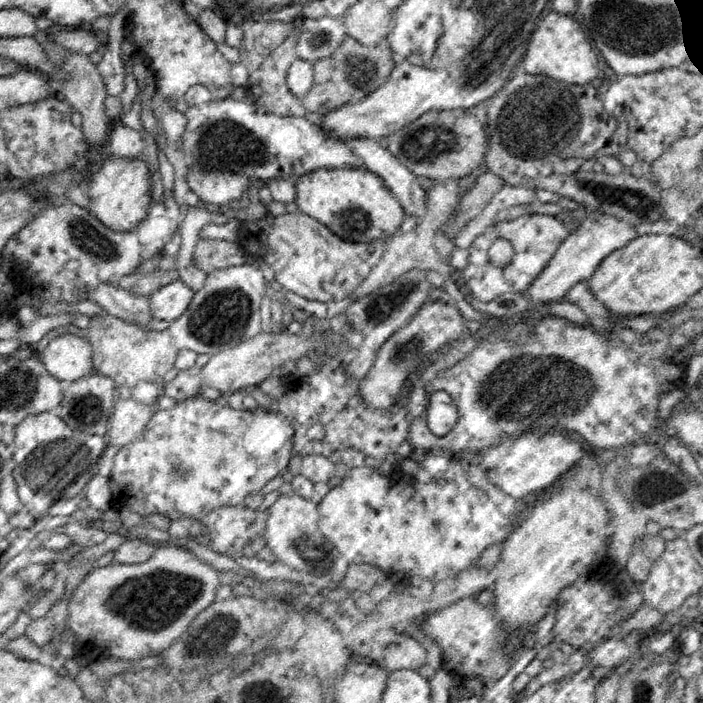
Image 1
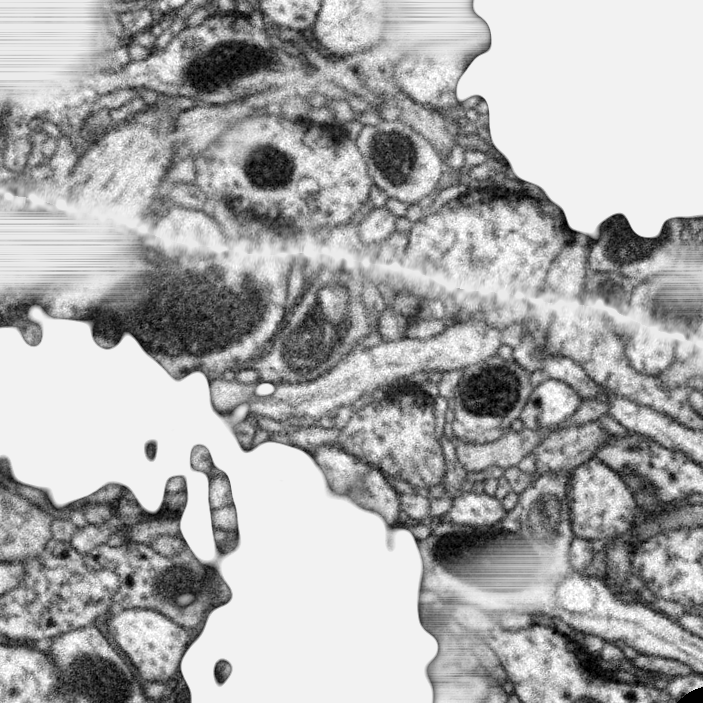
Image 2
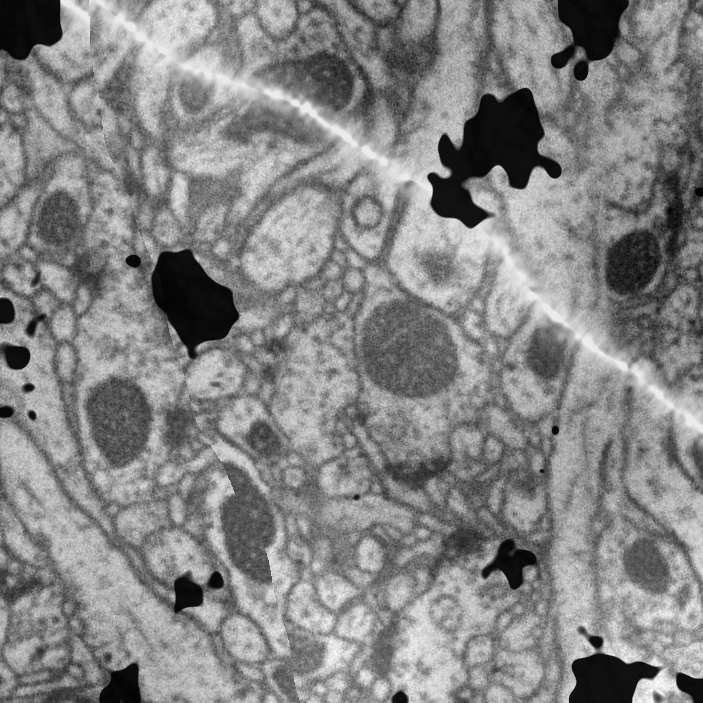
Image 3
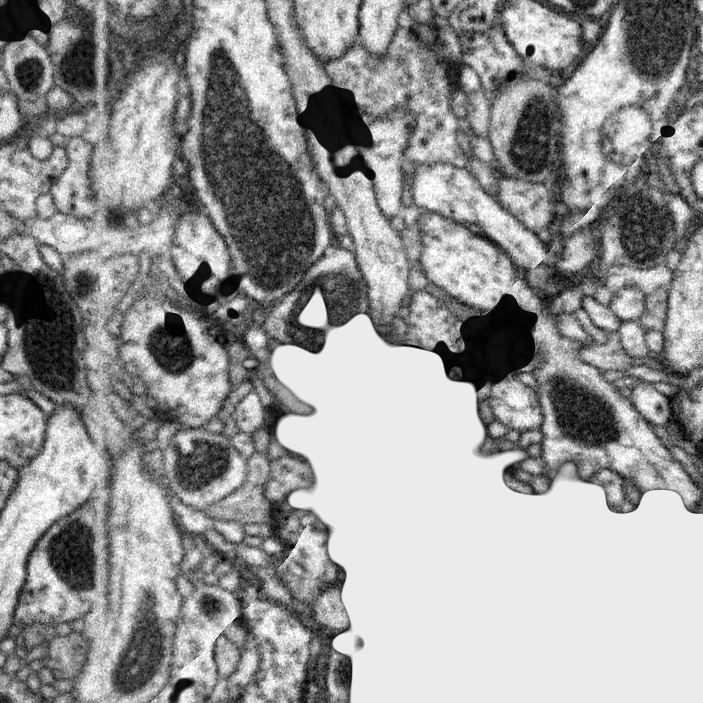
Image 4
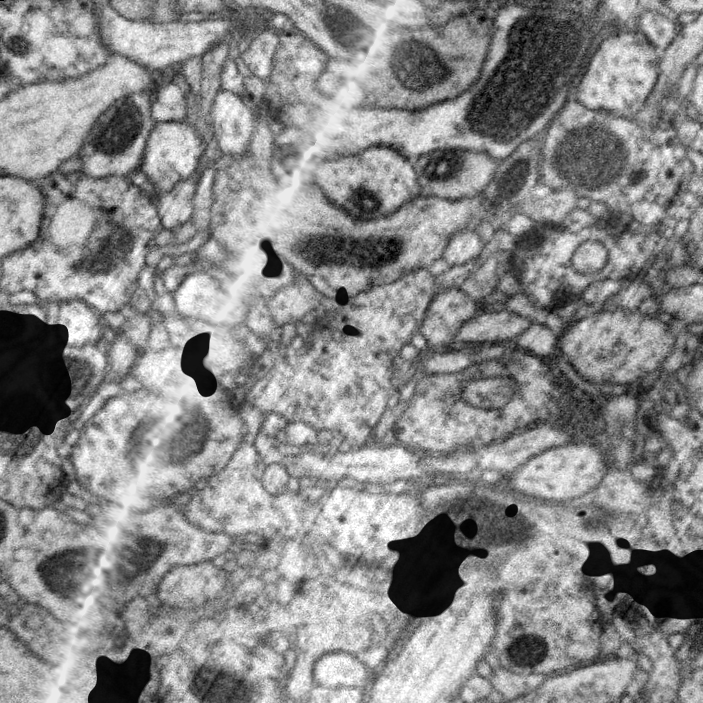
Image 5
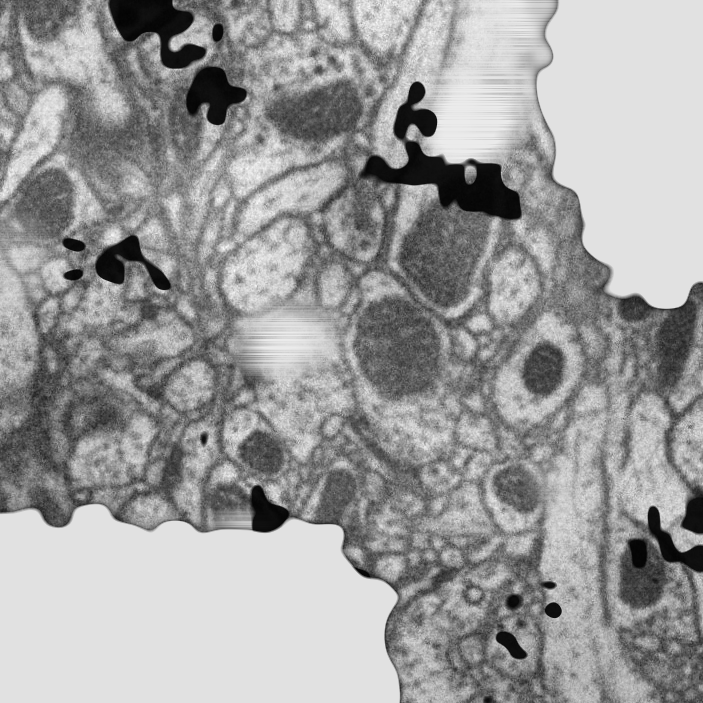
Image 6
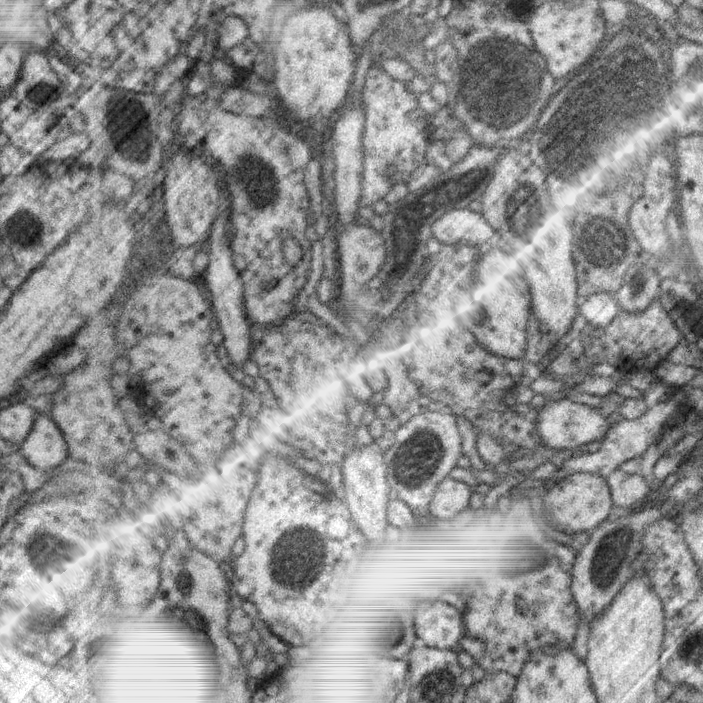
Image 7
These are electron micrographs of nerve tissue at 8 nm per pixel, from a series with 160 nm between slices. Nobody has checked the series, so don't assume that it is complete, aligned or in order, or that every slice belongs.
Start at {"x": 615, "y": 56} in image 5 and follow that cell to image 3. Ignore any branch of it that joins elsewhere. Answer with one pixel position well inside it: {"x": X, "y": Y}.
{"x": 174, "y": 25}

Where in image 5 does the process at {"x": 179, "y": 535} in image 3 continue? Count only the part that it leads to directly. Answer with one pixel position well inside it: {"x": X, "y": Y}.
{"x": 173, "y": 151}

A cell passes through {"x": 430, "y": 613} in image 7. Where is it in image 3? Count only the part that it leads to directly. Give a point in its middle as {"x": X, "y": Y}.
{"x": 243, "y": 639}

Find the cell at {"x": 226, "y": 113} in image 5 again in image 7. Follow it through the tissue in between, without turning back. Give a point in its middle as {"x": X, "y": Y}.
{"x": 561, "y": 424}

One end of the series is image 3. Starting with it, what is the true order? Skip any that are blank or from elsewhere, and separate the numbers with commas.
3, 6, 4, 2, 1, 7, 5

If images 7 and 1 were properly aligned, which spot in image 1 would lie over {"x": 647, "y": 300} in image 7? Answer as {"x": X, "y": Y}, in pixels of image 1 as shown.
{"x": 289, "y": 48}

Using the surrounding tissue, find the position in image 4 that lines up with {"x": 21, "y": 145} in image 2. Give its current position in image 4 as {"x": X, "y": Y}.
{"x": 49, "y": 118}

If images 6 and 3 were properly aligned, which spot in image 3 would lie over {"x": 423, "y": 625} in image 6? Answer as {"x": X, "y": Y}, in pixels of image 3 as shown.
{"x": 425, "y": 614}

